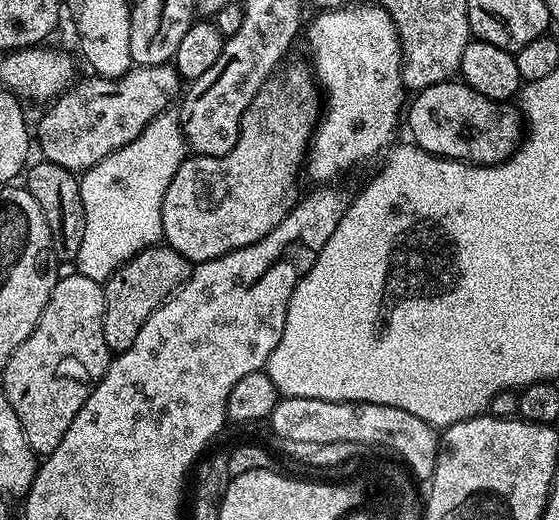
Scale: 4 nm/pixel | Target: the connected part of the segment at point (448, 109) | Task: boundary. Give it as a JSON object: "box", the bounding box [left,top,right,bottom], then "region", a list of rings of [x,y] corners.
{"box":[405,79,521,165],"region":[[[452,79],[449,81],[442,81],[436,85],[430,85],[424,89],[418,90],[414,94],[415,102],[410,102],[409,108],[405,113],[405,125],[411,128],[414,144],[420,145],[425,151],[429,151],[434,157],[447,157],[451,161],[466,161],[469,165],[495,165],[498,161],[506,161],[521,144],[521,113],[514,104],[504,103],[502,101],[490,101],[485,99],[485,95],[481,95],[477,91],[473,91],[473,87],[463,84],[462,80]]]}

